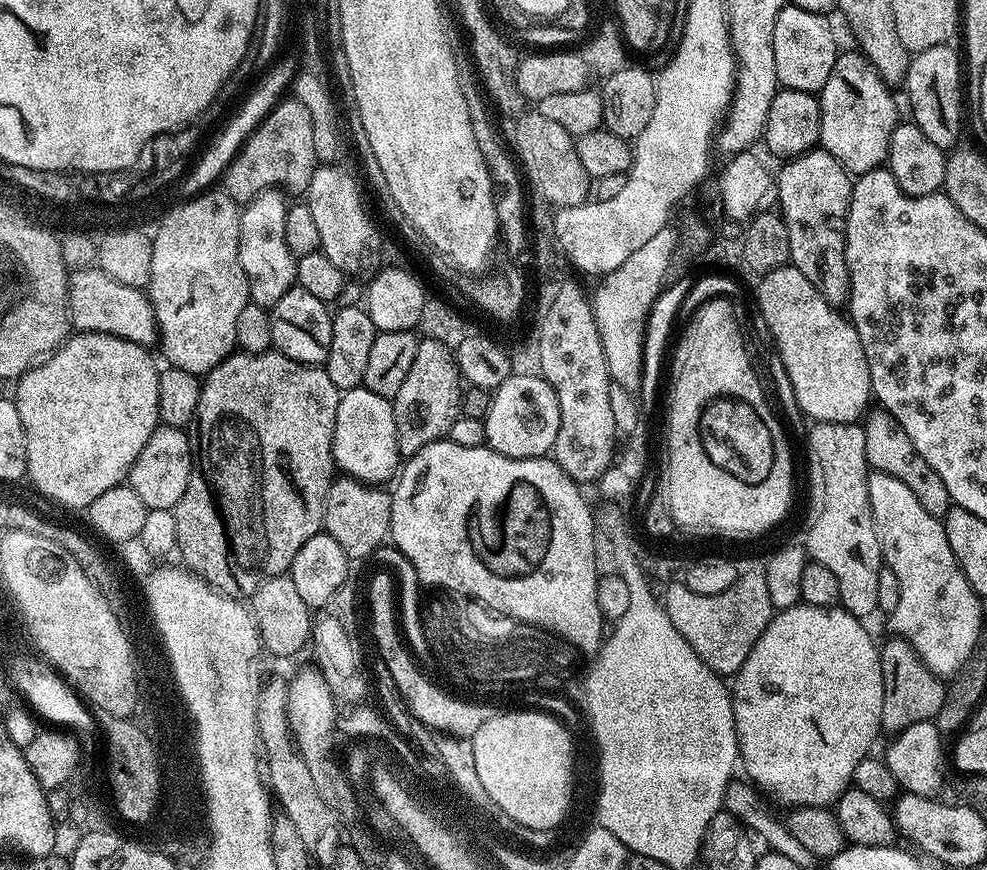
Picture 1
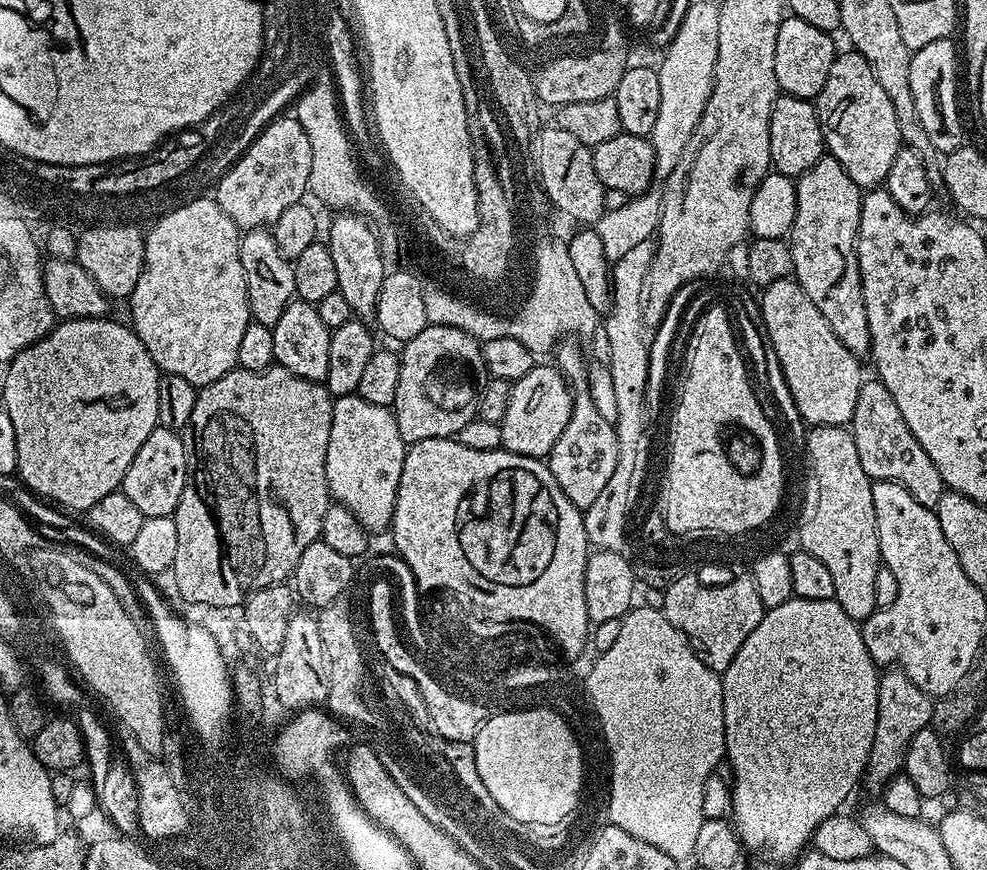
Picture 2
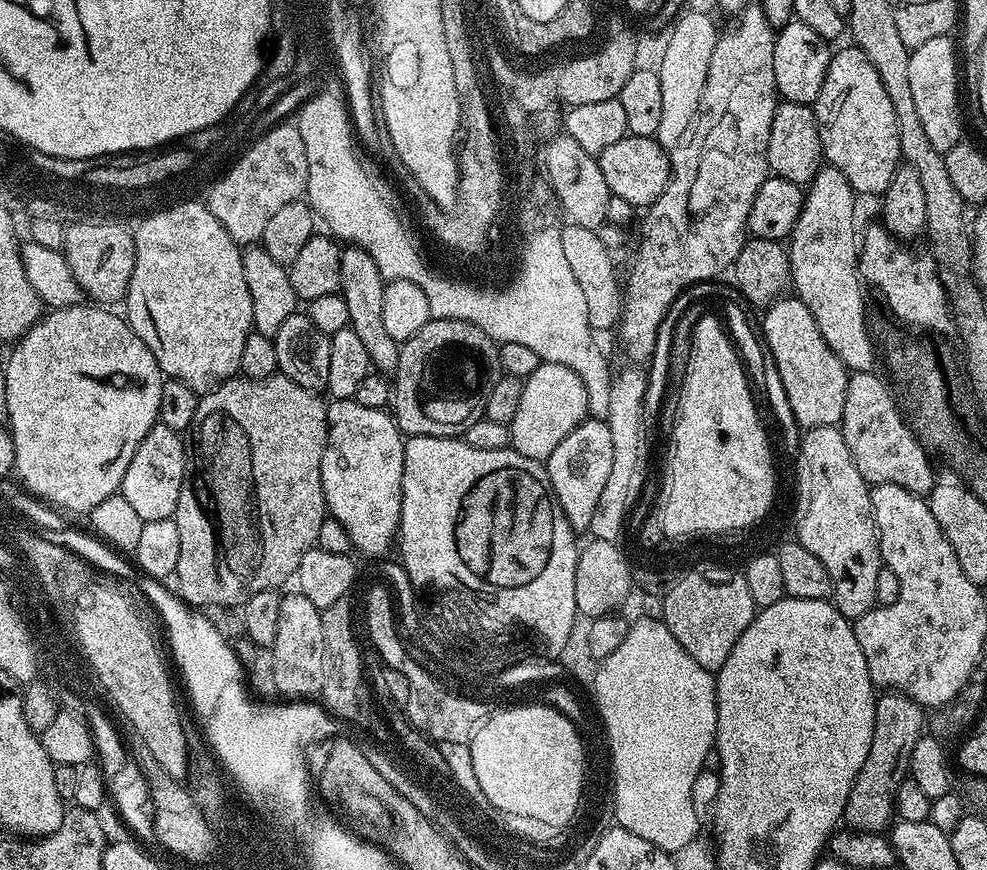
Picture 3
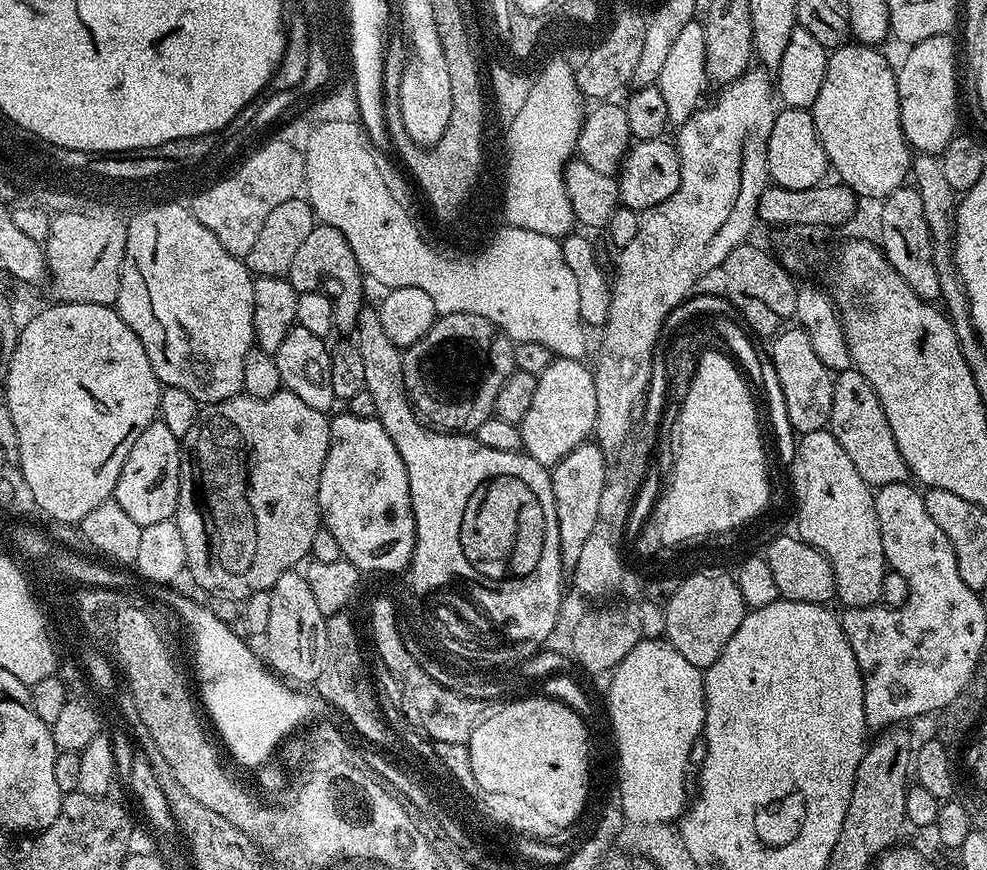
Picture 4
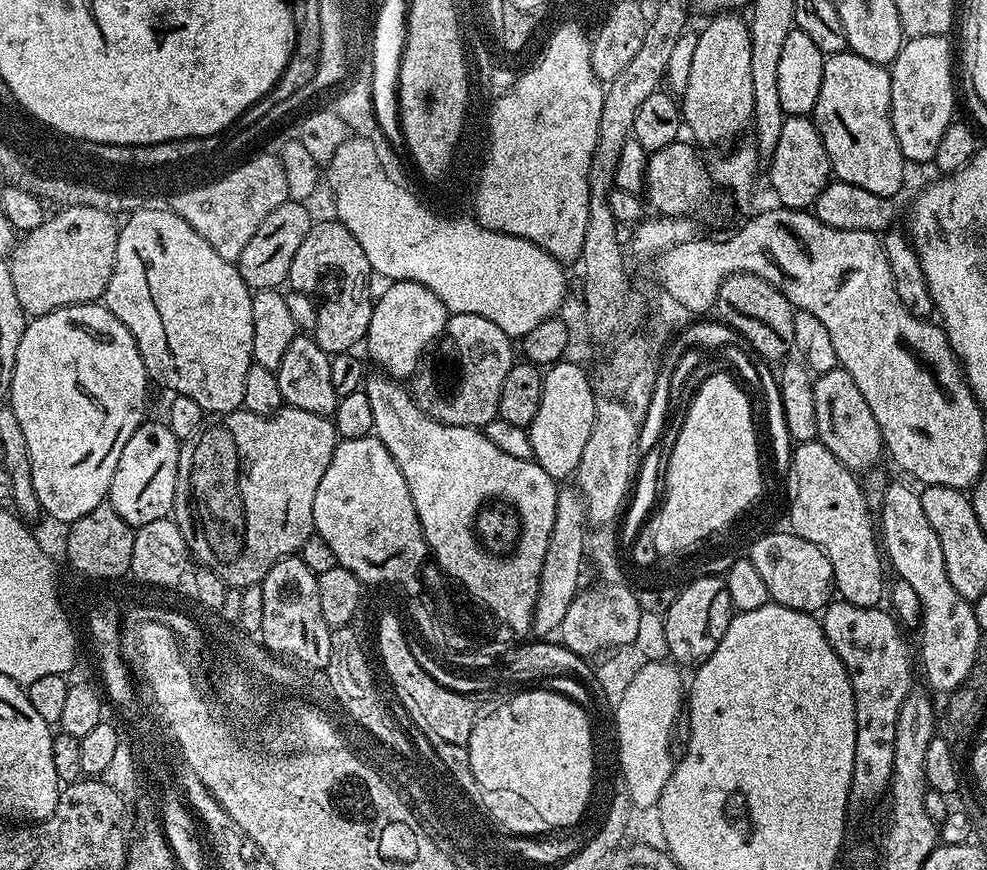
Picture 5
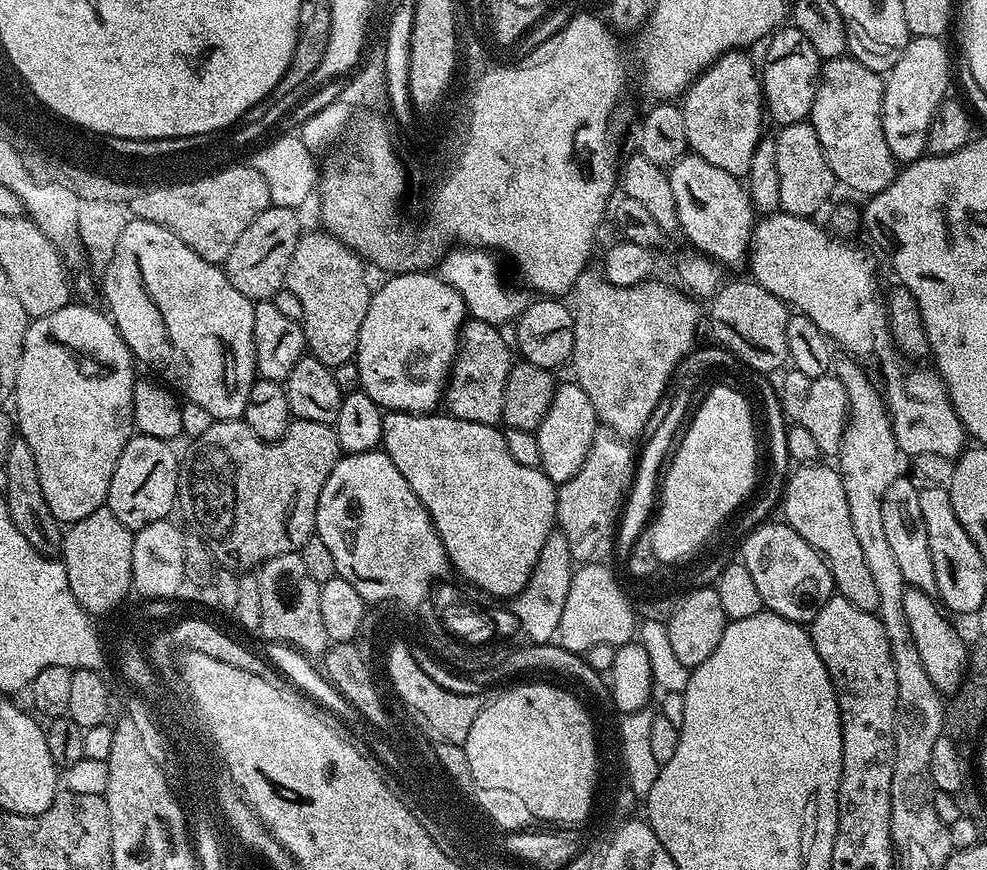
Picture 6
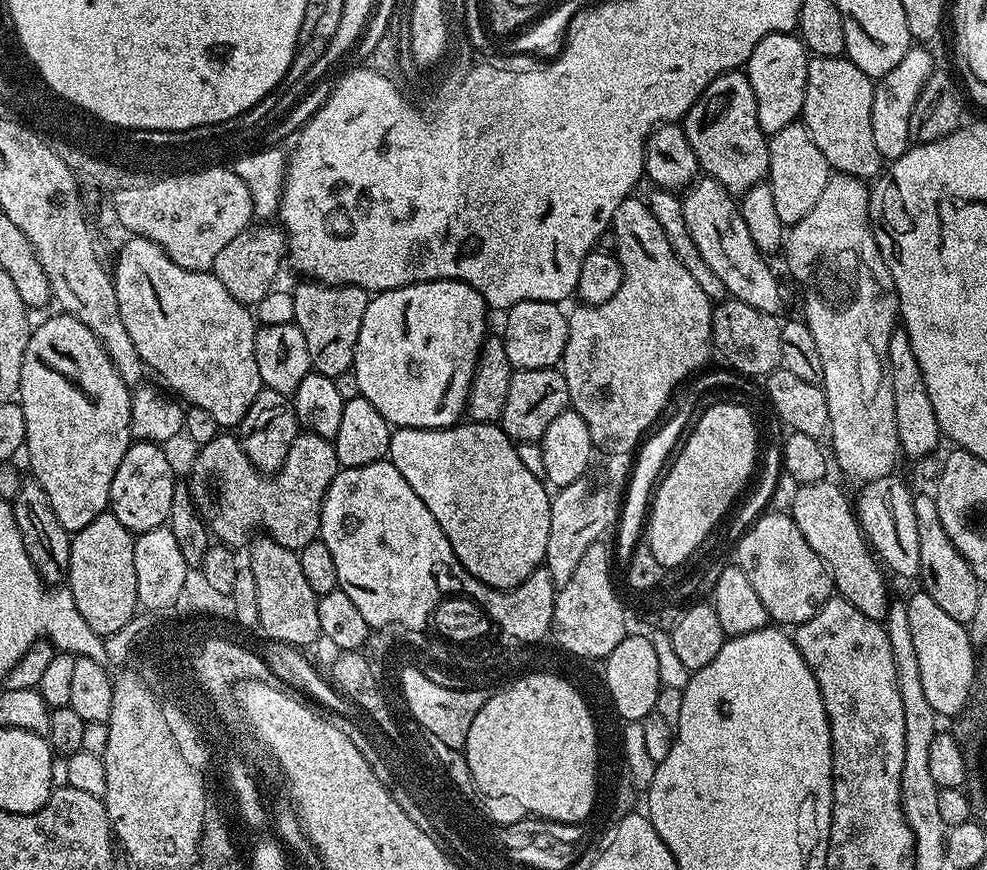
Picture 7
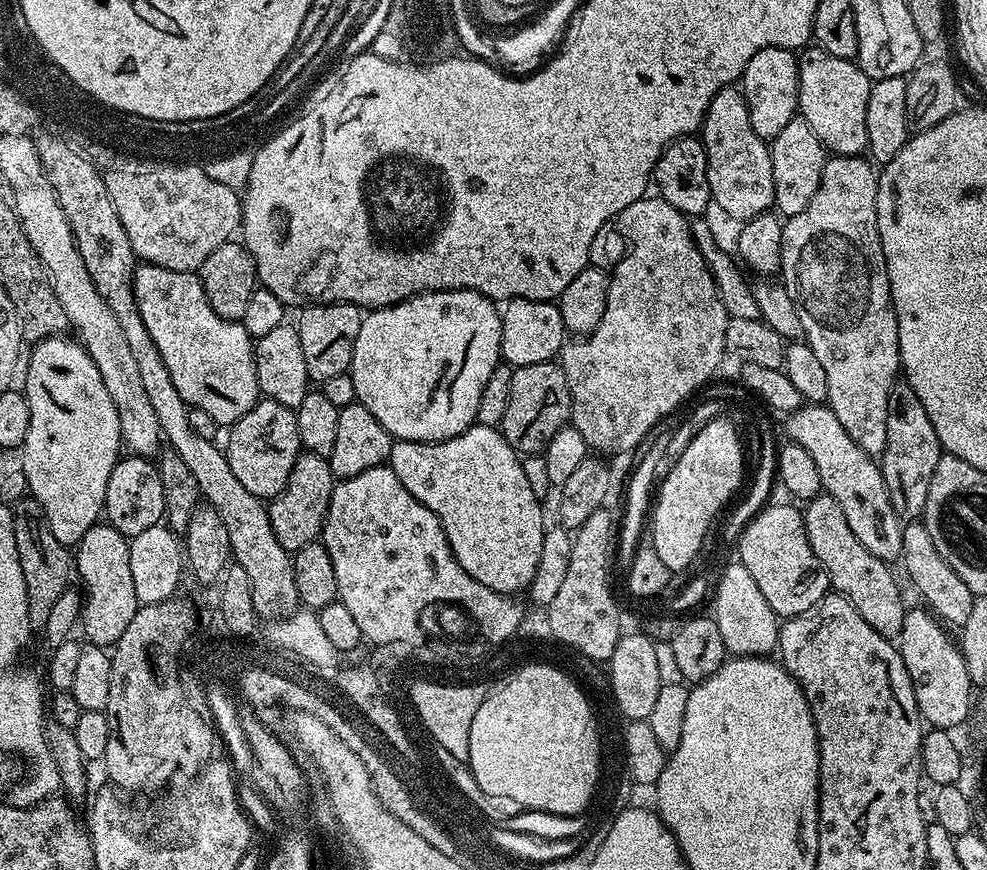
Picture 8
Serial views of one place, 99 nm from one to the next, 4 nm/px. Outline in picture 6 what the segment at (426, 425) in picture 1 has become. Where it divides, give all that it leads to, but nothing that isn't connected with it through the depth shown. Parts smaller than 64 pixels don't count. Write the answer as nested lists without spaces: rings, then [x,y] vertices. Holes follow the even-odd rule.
[[[469,319],[460,329],[460,348],[456,352],[456,363],[452,366],[443,399],[447,415],[479,424],[499,425],[503,421],[506,378],[512,369],[514,357],[513,349],[510,344],[508,349],[500,332],[503,331],[497,325],[474,319]]]

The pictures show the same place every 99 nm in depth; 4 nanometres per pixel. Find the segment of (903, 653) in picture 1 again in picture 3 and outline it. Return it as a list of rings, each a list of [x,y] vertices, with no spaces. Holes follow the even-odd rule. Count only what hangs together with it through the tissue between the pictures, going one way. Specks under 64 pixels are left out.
[[[884,694],[877,699],[874,710],[874,738],[870,738],[870,754],[866,754],[866,762],[862,762],[858,778],[854,778],[850,798],[844,807],[843,823],[849,829],[883,833],[893,823],[896,791],[904,780],[909,779],[910,754],[914,754],[914,742],[918,742],[925,728],[925,709],[909,696]]]

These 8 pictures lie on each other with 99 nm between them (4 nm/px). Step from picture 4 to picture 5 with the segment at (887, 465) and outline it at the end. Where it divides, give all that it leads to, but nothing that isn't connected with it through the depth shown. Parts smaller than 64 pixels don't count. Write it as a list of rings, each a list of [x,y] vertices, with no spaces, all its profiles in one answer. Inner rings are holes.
[[[837,366],[819,373],[812,381],[812,389],[814,415],[818,418],[816,439],[850,471],[857,474],[870,471],[879,462],[880,455],[885,455],[886,449],[878,422],[874,422],[874,414],[870,414],[870,406],[866,406],[866,398],[862,398],[862,390],[858,390],[854,378],[850,378],[845,368]]]

